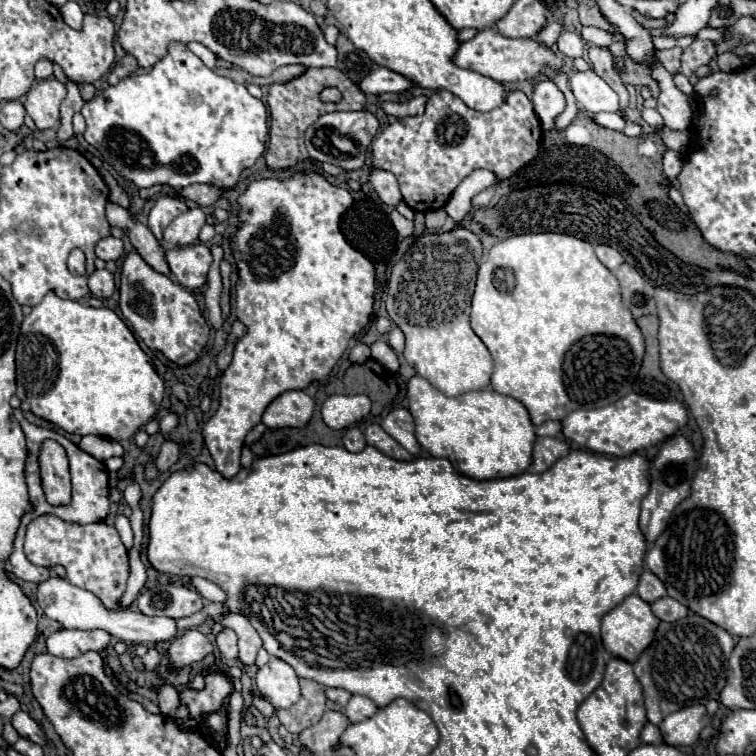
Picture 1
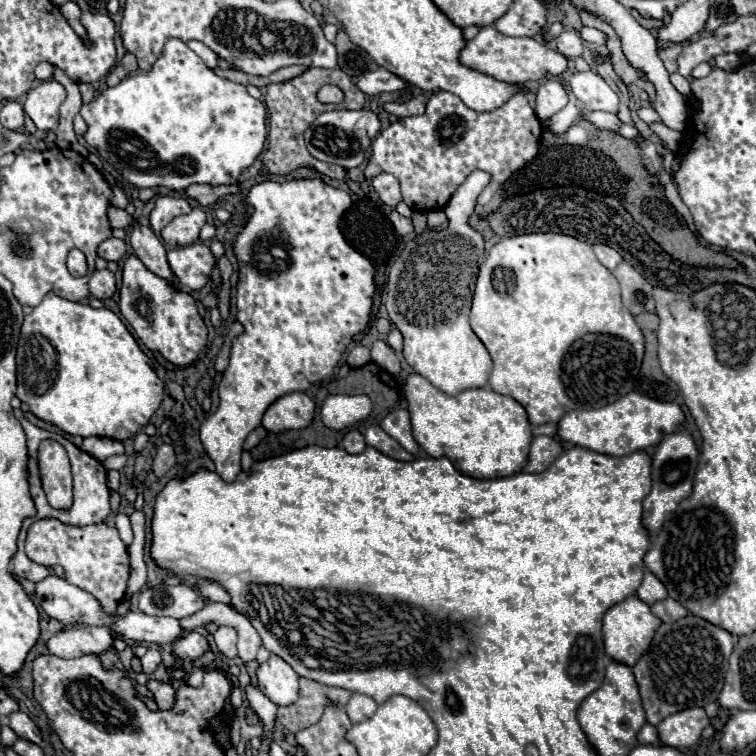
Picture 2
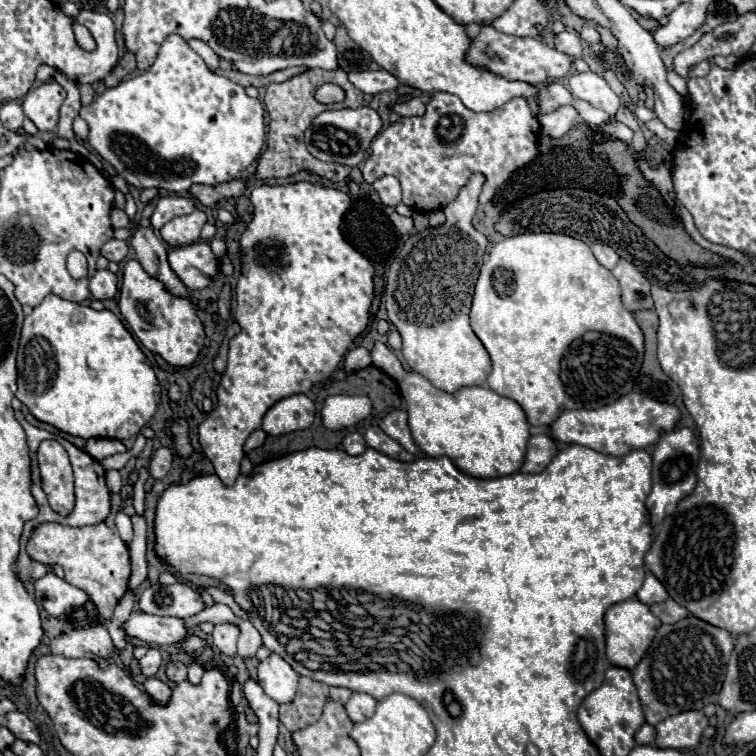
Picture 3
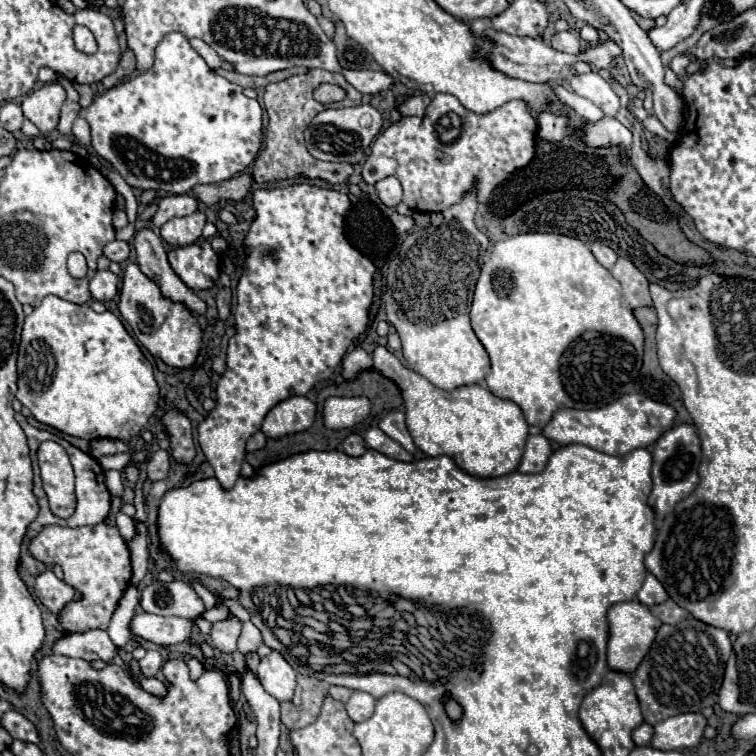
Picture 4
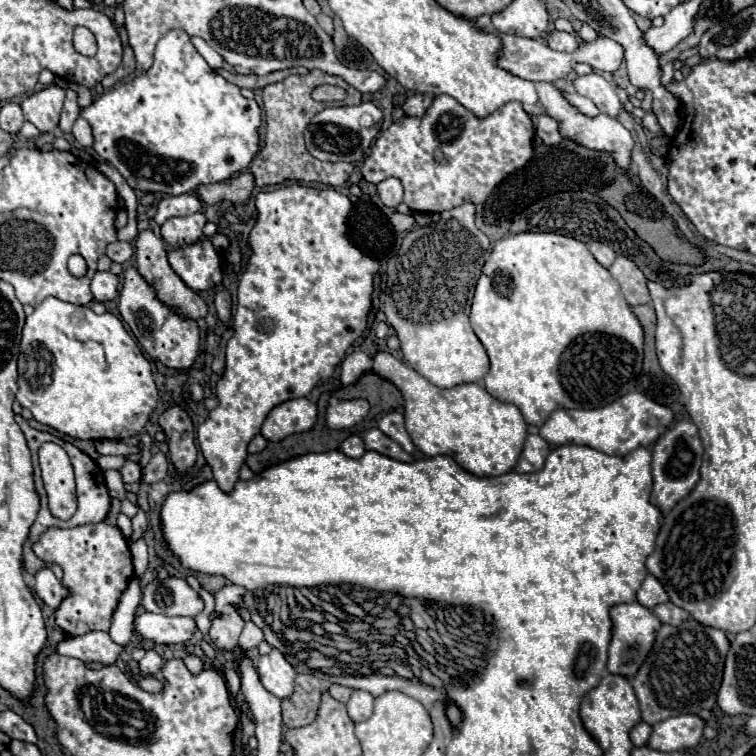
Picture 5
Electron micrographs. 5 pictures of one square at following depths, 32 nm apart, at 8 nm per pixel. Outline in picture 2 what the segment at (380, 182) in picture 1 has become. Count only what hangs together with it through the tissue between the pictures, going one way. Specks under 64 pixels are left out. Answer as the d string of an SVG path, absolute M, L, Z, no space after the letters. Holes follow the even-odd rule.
M382 172L382 174L374 176L374 178L372 178L372 186L374 186L374 190L378 192L380 200L382 200L384 204L392 206L392 208L402 200L400 184L398 184L398 180L396 180L392 174Z

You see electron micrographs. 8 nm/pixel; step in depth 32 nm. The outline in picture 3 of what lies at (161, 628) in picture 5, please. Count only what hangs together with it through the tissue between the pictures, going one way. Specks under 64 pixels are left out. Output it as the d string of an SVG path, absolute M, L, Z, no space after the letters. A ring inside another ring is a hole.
M132 612L122 624L122 630L128 638L138 638L156 646L176 644L188 636L188 630L180 618L152 616L146 612Z

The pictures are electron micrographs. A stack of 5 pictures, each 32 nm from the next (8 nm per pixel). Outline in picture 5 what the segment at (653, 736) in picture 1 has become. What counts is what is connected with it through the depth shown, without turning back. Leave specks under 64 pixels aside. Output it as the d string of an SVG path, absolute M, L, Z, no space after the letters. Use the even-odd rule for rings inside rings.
M646 722L636 724L636 726L632 728L632 732L630 732L632 744L634 744L634 746L646 746L650 734L652 734L652 726L650 726L650 724L646 724Z

